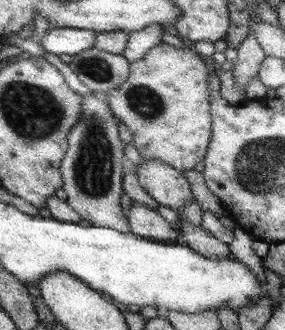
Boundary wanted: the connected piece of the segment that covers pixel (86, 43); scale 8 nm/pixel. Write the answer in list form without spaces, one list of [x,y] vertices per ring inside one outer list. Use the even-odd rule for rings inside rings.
[[[54,27],[48,28],[41,39],[40,45],[50,54],[70,54],[74,56],[79,52],[92,48],[96,32],[80,28]]]

